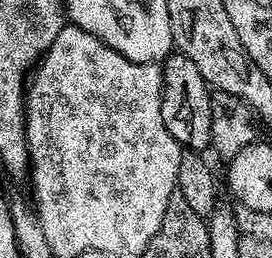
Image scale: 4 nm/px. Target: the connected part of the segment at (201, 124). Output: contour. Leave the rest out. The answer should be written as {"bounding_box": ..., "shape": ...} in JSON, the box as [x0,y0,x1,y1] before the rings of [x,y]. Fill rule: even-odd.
{"bounding_box":[161,53,213,152],"shape":[[[172,53],[163,60],[161,66],[163,68],[161,121],[165,121],[165,129],[169,129],[169,133],[177,140],[180,148],[206,152],[211,147],[213,133],[212,88],[208,87],[197,65],[193,65],[189,57]]]}

